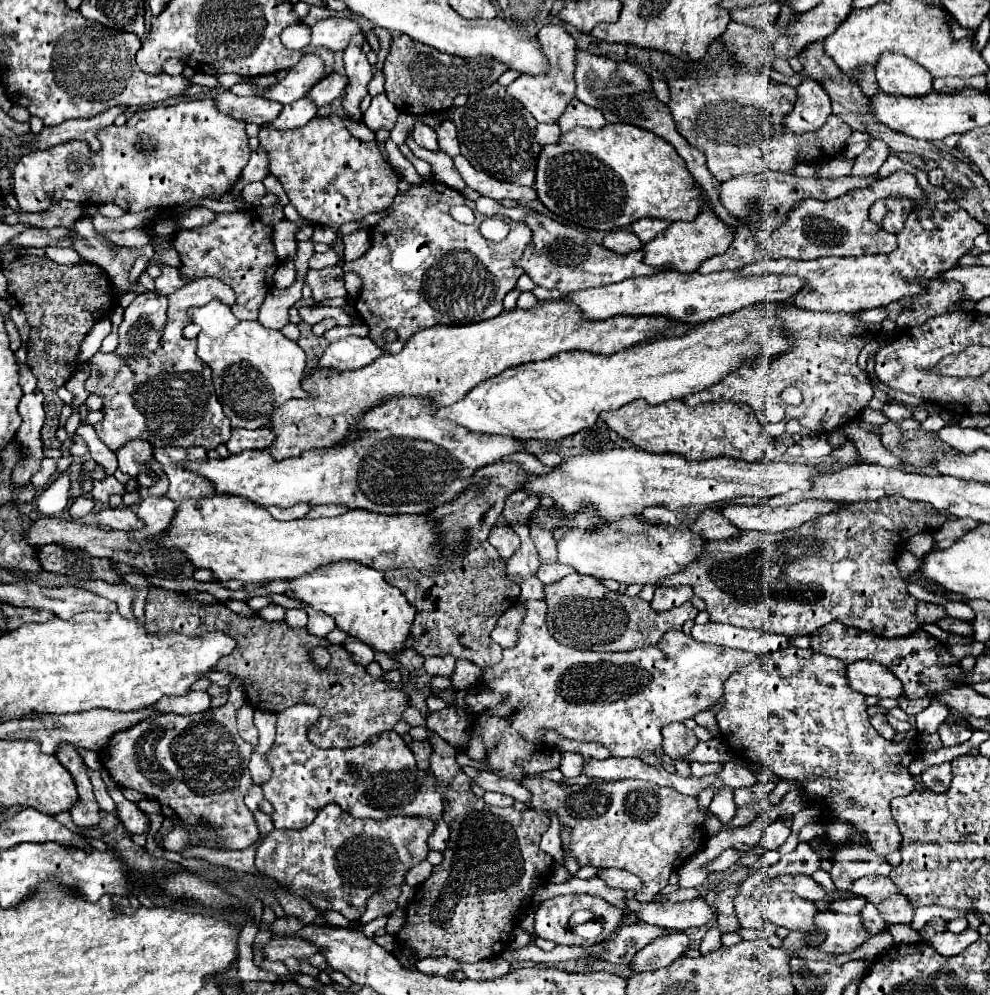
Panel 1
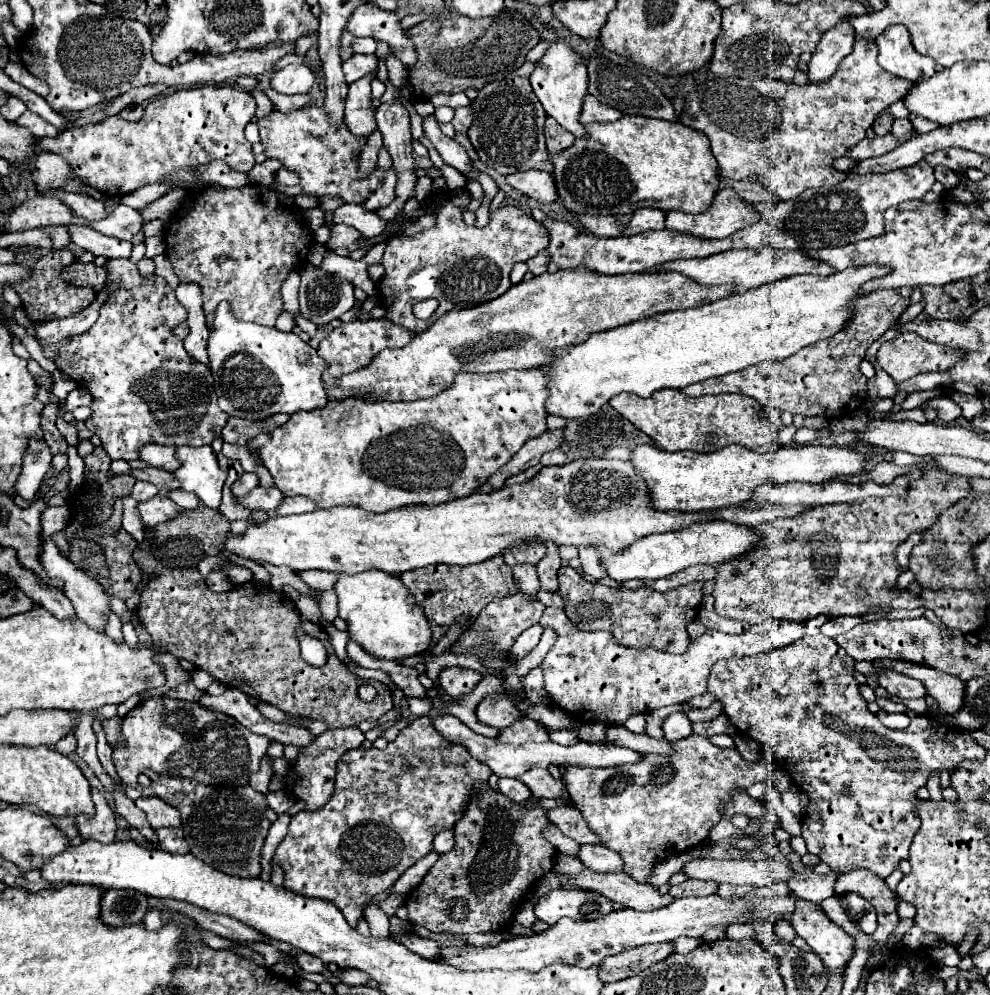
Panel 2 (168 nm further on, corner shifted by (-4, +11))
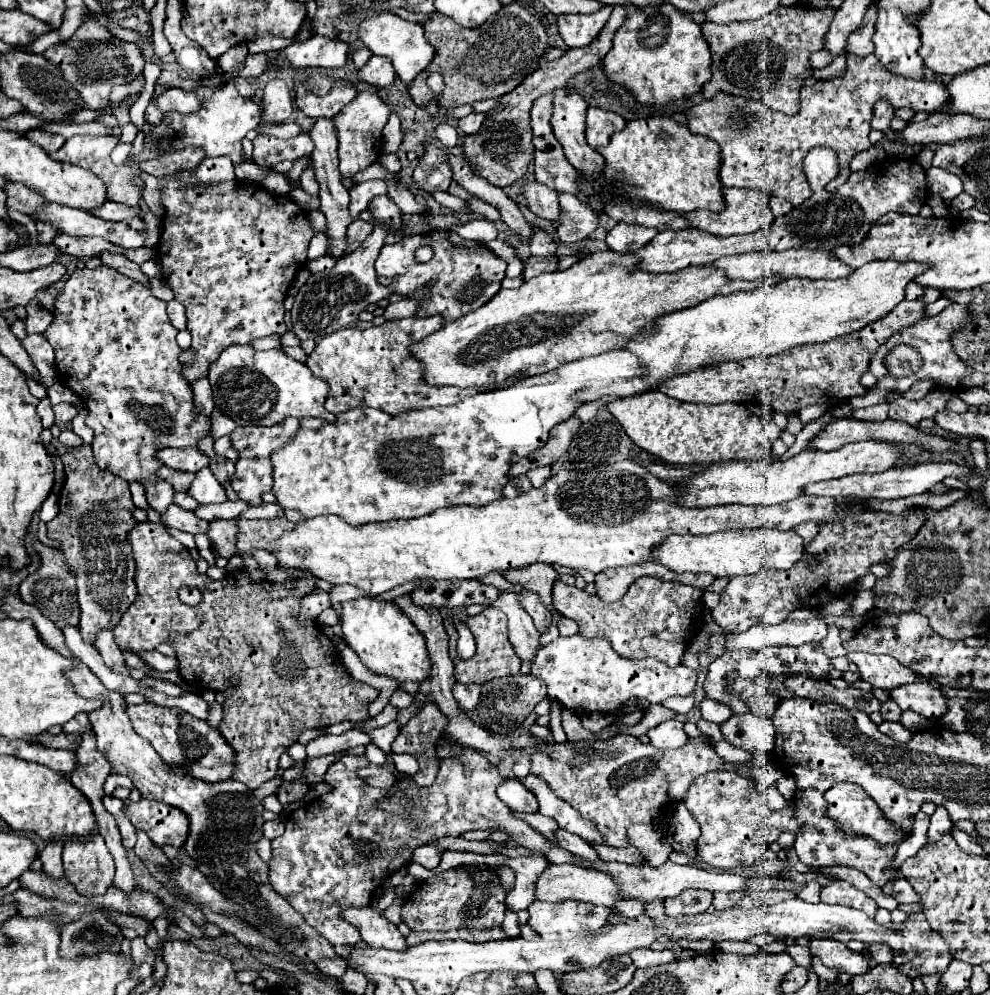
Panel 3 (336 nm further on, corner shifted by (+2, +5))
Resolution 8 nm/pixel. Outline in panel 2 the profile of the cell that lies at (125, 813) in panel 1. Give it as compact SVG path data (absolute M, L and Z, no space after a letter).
M144 796L136 800L136 806L142 808L148 816L148 822L152 824L154 830L158 828L180 828L180 812L166 804L164 800L156 796Z

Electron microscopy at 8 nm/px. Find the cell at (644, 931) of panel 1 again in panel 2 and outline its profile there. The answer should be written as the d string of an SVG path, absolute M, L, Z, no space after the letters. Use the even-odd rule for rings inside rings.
M718 894L706 896L706 898L678 898L672 904L658 908L658 910L644 910L636 912L630 908L612 912L608 916L602 916L598 920L572 920L562 918L558 924L550 926L548 930L532 936L516 936L500 942L498 946L486 946L476 948L472 944L458 944L458 946L444 946L440 948L440 960L462 968L462 970L526 970L526 972L540 972L542 968L562 962L570 966L590 968L598 966L600 960L606 956L620 954L624 950L644 946L644 944L658 944L658 942L674 942L678 936L686 938L702 938L704 932L712 926L724 926L730 924L752 924L754 920L766 920L766 922L790 922L790 916L794 914L794 900L790 896L772 896L772 898L732 898L724 900ZM666 912L666 916L662 914Z

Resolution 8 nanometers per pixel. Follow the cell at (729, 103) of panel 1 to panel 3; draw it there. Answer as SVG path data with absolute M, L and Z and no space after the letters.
M848 54L846 70L840 76L820 80L814 86L804 86L800 90L798 114L788 116L770 110L764 102L722 92L692 106L684 114L692 134L702 134L720 146L720 182L724 186L758 188L772 196L784 198L792 206L798 206L812 194L808 178L802 170L802 162L808 150L820 146L836 152L840 172L826 186L826 190L832 192L848 180L850 160L858 152L872 146L868 142L870 118L878 100L888 100L894 110L908 106L916 112L936 112L946 104L946 98L948 92L940 82L910 80L890 74L874 54L868 54L866 58Z

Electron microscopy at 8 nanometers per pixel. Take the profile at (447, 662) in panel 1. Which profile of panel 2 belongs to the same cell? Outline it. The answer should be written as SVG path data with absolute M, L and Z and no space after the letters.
M446 668L440 674L440 686L448 696L470 694L484 676L468 668Z

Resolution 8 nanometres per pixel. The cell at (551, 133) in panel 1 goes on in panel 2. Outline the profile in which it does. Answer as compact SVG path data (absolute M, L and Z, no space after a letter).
M552 118L546 120L544 132L546 132L546 148L550 156L560 154L564 148L570 148L574 144L574 136L564 128L560 128L560 124L556 124Z

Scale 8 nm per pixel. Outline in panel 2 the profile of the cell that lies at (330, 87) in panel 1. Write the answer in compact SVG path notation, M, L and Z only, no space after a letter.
M354 54L350 60L344 62L344 76L346 82L352 84L368 74L378 74L378 56L376 54Z

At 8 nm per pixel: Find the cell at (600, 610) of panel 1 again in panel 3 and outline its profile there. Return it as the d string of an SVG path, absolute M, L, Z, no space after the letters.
M646 576L636 580L618 602L604 602L596 594L588 594L586 590L578 590L576 586L558 580L552 588L552 604L562 616L572 618L578 624L582 636L606 638L620 656L634 660L656 658L668 666L678 666L696 632L696 606L702 594L704 592L694 586Z

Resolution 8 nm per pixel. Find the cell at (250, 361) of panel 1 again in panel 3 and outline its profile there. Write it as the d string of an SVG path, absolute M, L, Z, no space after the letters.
M252 344L226 348L216 362L210 364L208 380L216 408L238 426L274 426L288 416L322 418L334 422L334 414L324 410L328 384L310 374L304 362L286 356L282 350L254 350Z

